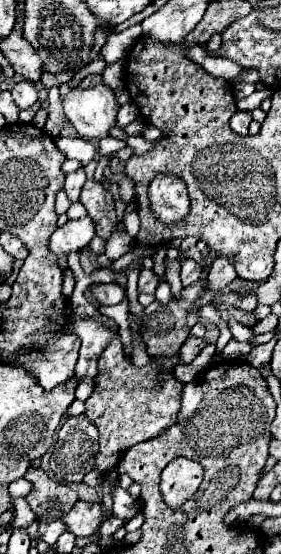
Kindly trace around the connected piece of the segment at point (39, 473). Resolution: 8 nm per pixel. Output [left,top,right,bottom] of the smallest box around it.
[25,468,75,520]

